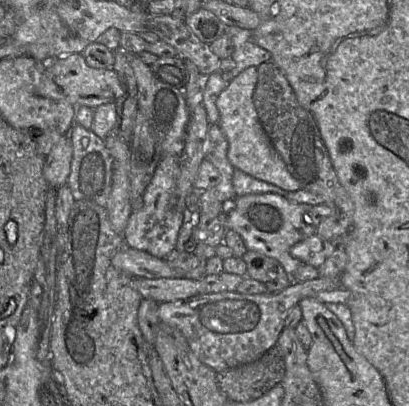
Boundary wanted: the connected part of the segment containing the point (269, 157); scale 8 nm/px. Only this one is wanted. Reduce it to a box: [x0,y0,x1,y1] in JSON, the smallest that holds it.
[216,67,301,191]

